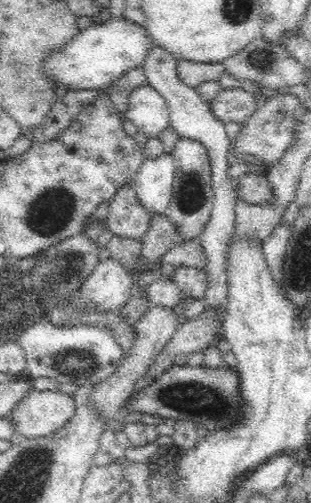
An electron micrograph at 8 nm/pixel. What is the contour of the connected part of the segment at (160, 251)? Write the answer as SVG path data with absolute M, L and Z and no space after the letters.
M151 215L150 228L147 235L141 240L141 264L132 271L132 276L138 278L148 271L159 271L152 269L154 265L162 264L162 258L175 247L188 243L195 239L183 239L173 225L164 215Z

